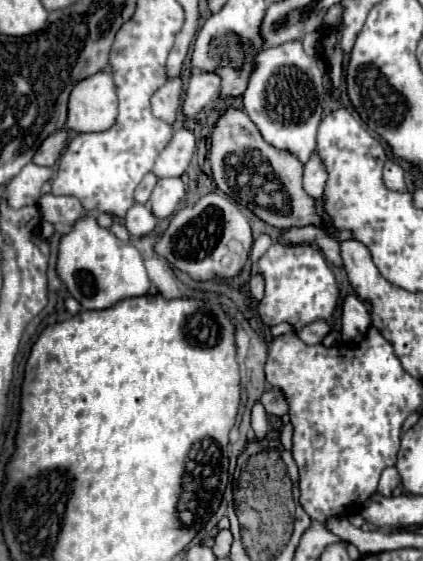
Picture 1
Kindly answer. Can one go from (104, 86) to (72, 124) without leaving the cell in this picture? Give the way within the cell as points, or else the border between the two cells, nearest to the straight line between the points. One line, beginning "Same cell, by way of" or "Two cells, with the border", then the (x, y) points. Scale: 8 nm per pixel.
Same cell, by way of (88, 118)

